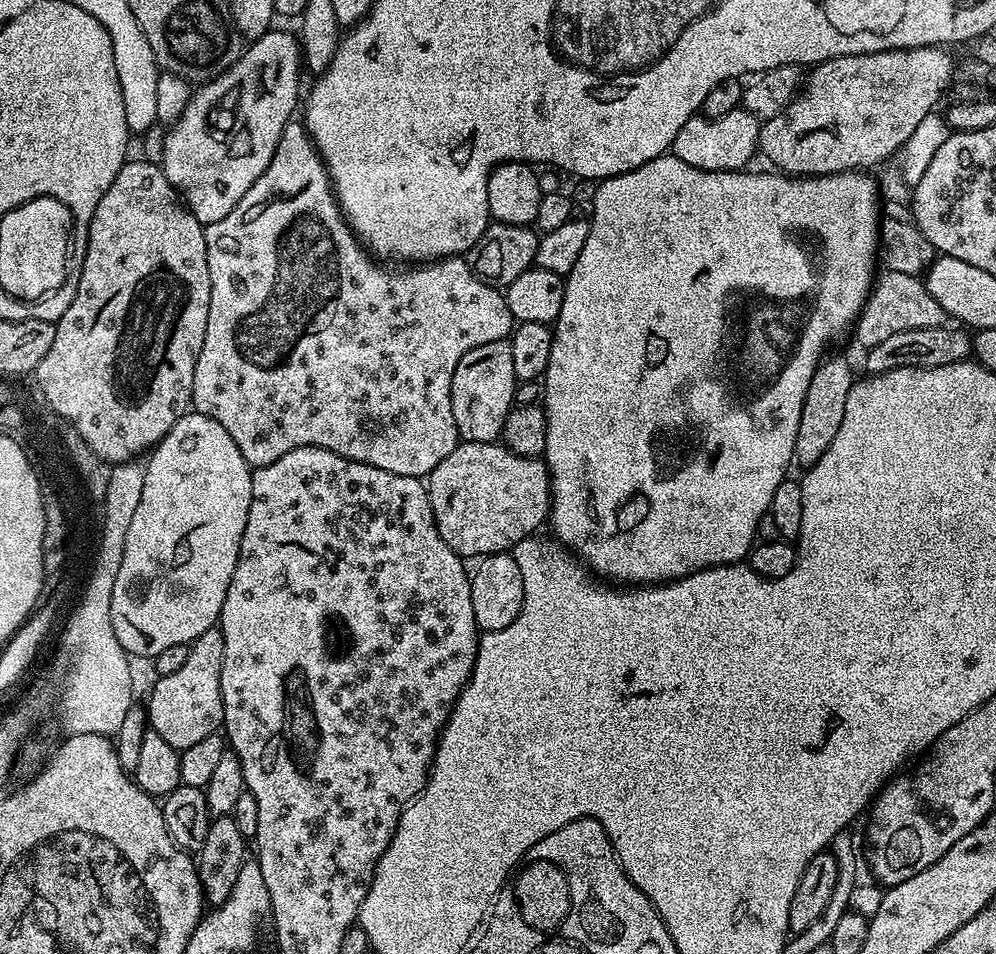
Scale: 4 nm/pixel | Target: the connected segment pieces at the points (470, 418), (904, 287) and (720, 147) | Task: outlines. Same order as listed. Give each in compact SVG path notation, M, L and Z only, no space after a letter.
M508 340L486 342L486 346L474 346L474 350L462 354L462 362L452 375L454 426L458 426L461 441L490 444L501 439L504 419L514 407L517 383Z
M885 271L883 275L873 283L868 301L856 317L854 336L856 332L856 340L861 344L861 349L878 346L878 342L886 342L886 338L902 334L902 330L930 330L943 328L949 323L950 317L942 310L942 306L938 306L938 302L934 302L934 298L930 298L920 276L890 271Z
M743 106L730 110L730 114L710 119L709 116L697 114L678 130L670 149L671 155L682 158L686 166L711 172L738 172L749 167L752 155L757 155L760 146L760 119L750 114Z

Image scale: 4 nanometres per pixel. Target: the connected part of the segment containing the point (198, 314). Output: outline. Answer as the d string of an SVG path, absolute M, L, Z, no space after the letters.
M129 159L118 170L118 178L110 182L110 190L102 194L102 202L98 202L98 210L94 210L94 218L88 227L88 244L85 246L85 262L78 278L78 288L74 300L67 307L59 320L55 321L54 342L50 342L50 350L46 350L46 358L38 362L36 367L40 381L44 383L48 399L65 416L71 417L77 427L84 432L96 448L96 455L115 466L129 459L131 452L139 448L151 449L166 433L172 429L174 422L189 411L192 403L192 387L194 386L194 366L198 362L198 354L202 350L202 338L206 338L206 318L210 306L210 266L206 258L205 225L194 218L194 214L184 203L179 192L173 188L166 178L163 167L159 163L151 164L148 160Z

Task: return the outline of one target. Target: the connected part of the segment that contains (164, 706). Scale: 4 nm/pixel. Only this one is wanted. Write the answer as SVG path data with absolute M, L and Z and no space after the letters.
M219 627L206 630L206 634L193 640L186 654L186 663L180 669L174 670L174 674L161 676L155 682L157 684L153 686L152 693L148 696L148 704L146 703L146 719L151 731L162 734L162 738L166 738L166 742L170 742L170 746L174 746L177 750L194 746L194 742L202 742L202 738L217 735L224 722L224 711L222 710L222 634Z

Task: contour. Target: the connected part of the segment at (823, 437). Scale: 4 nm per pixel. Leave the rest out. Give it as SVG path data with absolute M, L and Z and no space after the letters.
M832 356L820 361L815 374L811 376L807 387L806 398L803 400L802 417L798 424L798 435L795 438L795 461L804 468L812 467L834 442L839 427L842 426L843 415L846 412L846 398L854 383L854 375L844 356Z

